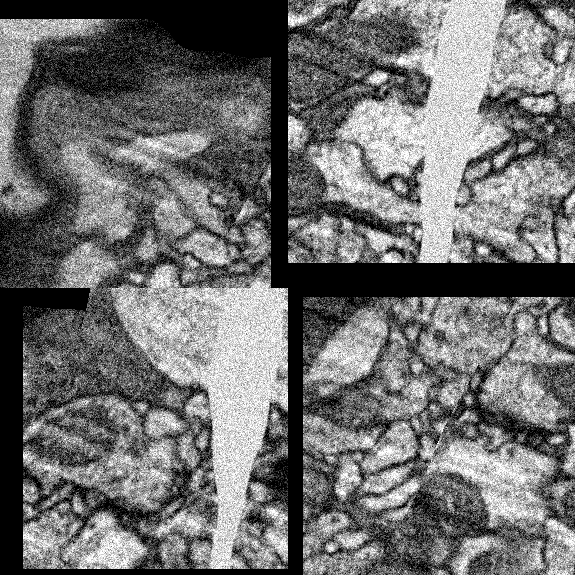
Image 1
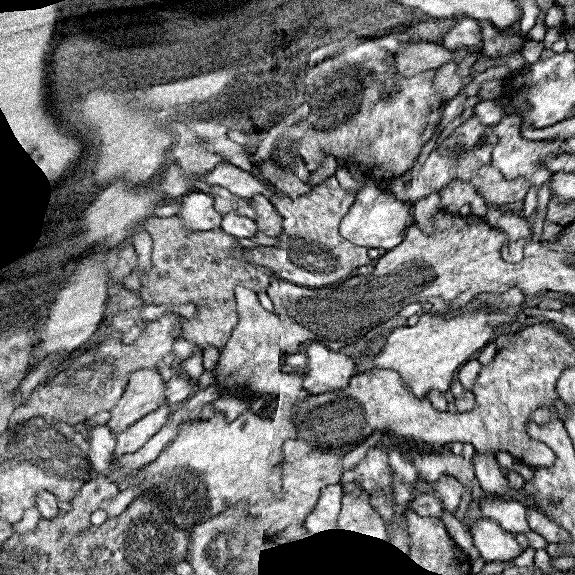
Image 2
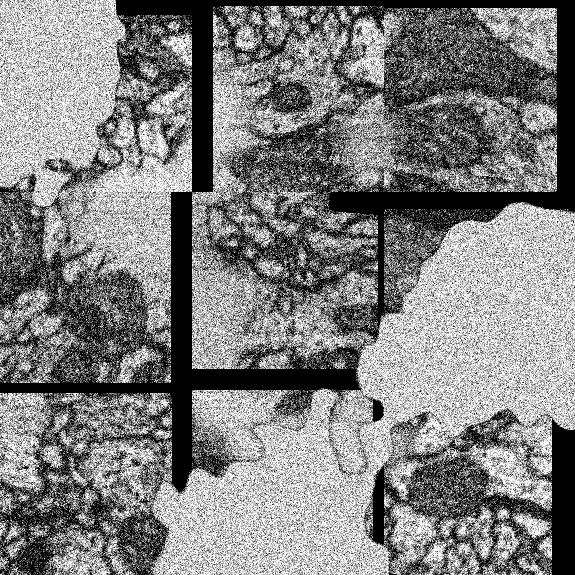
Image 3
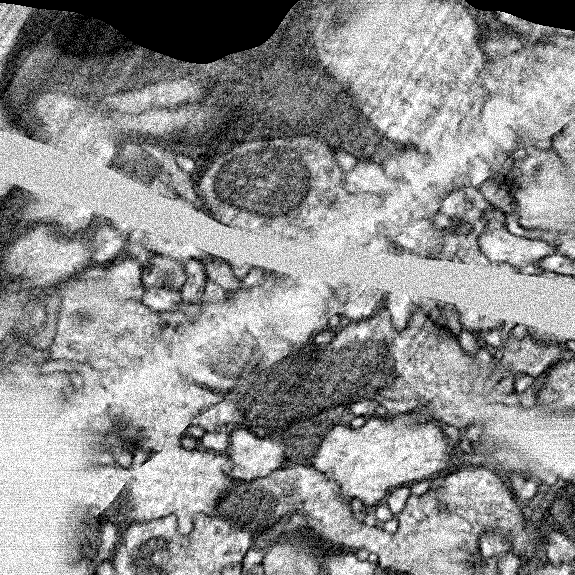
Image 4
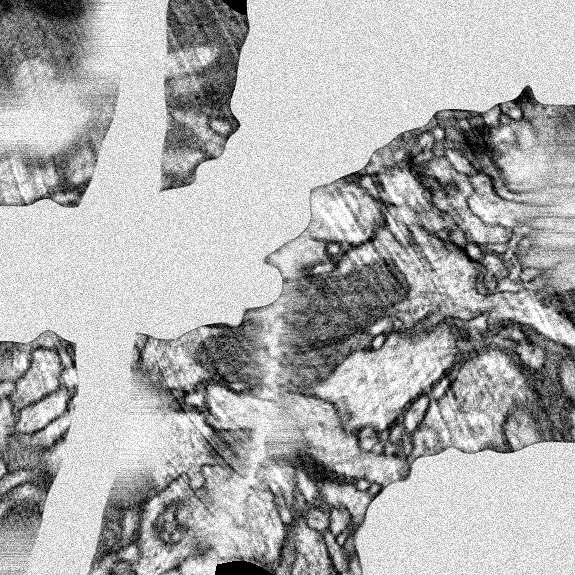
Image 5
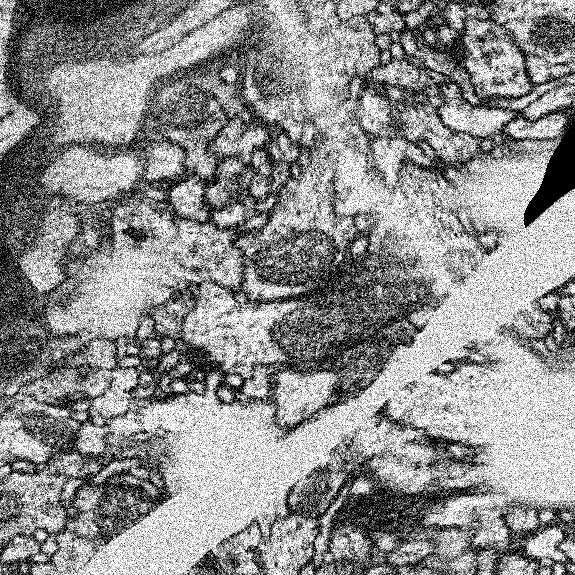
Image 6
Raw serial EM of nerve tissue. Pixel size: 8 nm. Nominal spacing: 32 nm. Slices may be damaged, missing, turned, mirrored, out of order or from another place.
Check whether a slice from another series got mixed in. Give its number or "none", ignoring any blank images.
none

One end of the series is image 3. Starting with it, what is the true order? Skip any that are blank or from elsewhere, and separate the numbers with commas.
3, 1, 2, 5, 4, 6

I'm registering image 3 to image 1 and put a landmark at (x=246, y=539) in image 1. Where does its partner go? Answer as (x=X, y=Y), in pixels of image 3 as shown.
(x=239, y=203)

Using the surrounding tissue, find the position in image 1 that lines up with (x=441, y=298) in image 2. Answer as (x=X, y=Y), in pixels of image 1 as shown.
(x=420, y=72)

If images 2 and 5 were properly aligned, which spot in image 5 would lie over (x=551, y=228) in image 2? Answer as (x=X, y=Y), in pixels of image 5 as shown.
(x=529, y=271)

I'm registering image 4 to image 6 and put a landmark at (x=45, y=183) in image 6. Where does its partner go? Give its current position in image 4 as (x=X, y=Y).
(x=12, y=260)

